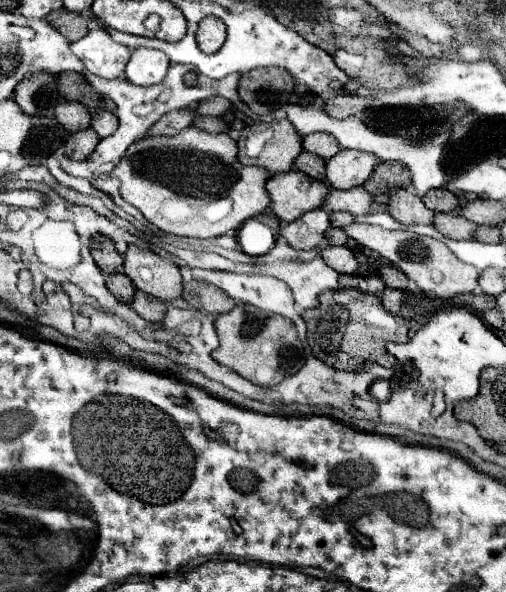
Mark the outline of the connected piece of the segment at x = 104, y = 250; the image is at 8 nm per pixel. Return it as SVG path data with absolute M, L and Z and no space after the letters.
M102 236L102 240L94 240L90 244L90 252L104 274L112 274L122 266L122 254L114 248L114 242L106 240L106 236Z

